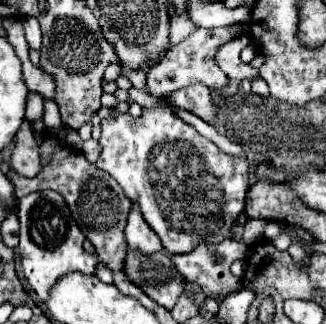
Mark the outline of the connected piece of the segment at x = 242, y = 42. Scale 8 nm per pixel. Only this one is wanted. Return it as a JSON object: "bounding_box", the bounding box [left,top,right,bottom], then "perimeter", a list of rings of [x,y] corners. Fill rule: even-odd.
{"bounding_box":[214,35,258,83],"perimeter":[[[240,35],[236,39],[230,39],[228,43],[220,45],[214,53],[214,61],[216,65],[236,83],[244,81],[244,79],[254,79],[258,77],[258,69],[252,69],[248,63],[242,63],[240,59],[240,51],[250,45],[250,39],[248,35]]]}

